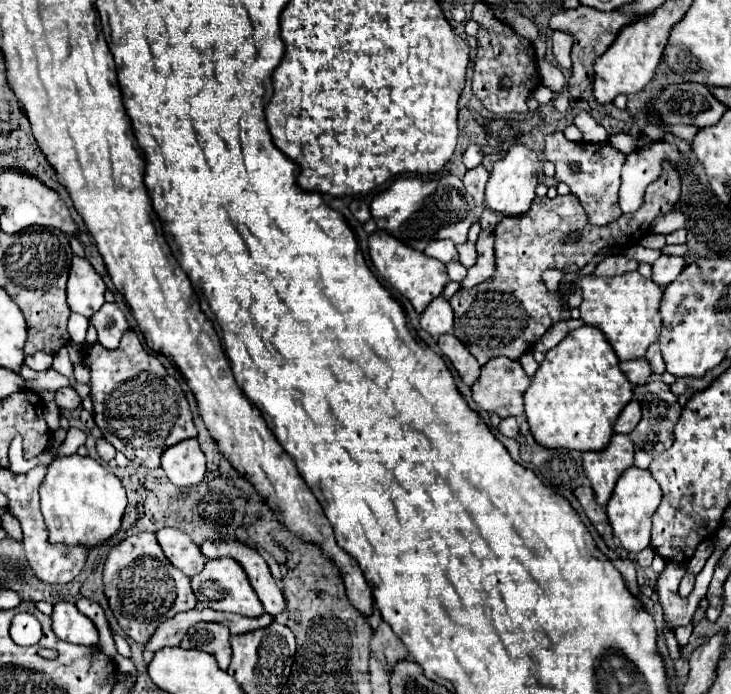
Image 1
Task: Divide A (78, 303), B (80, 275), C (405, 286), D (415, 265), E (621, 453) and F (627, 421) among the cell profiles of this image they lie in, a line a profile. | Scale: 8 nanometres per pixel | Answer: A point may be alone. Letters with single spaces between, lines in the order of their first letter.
A B
C D
E
F

